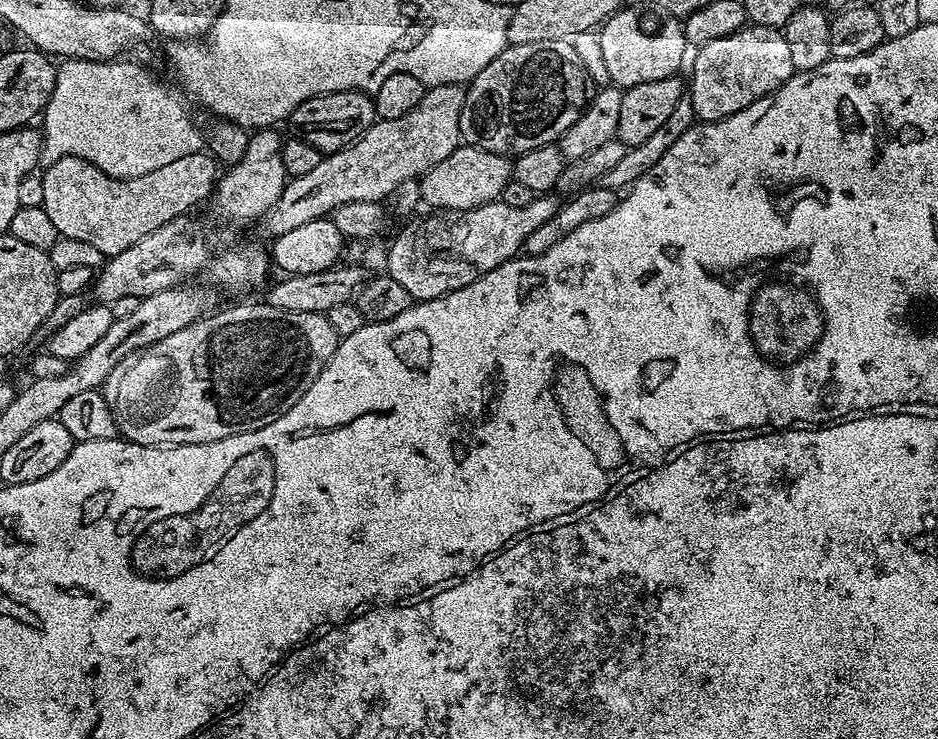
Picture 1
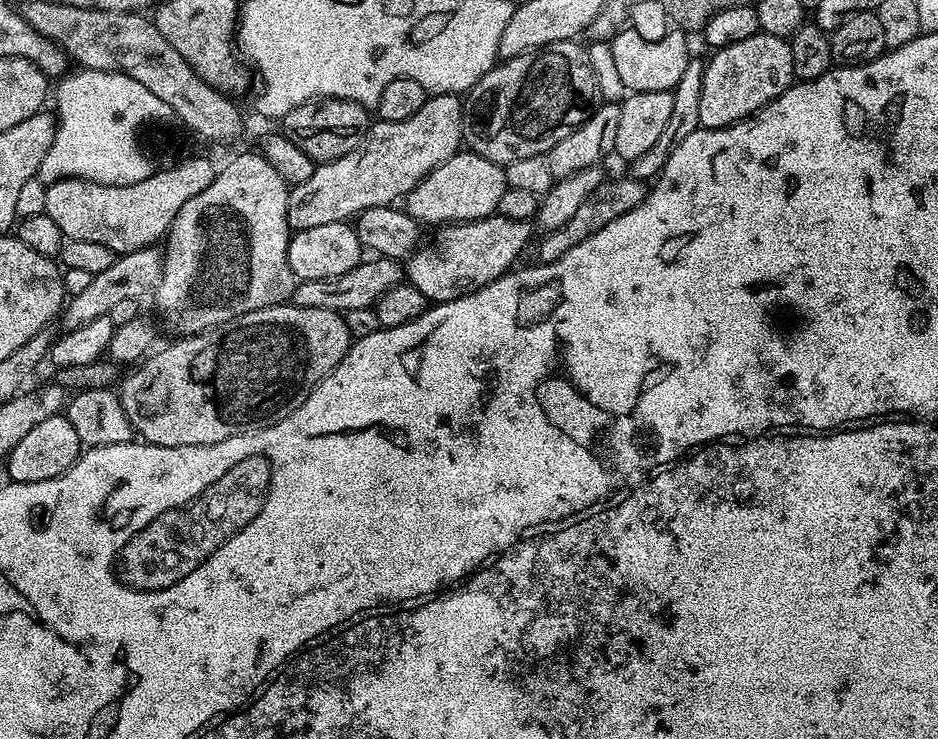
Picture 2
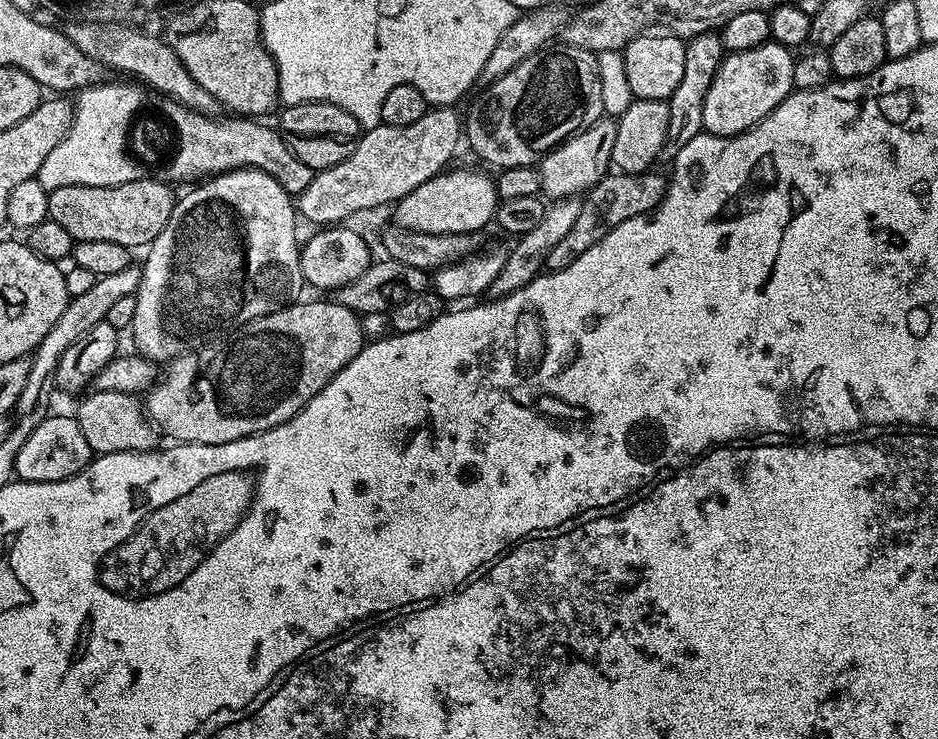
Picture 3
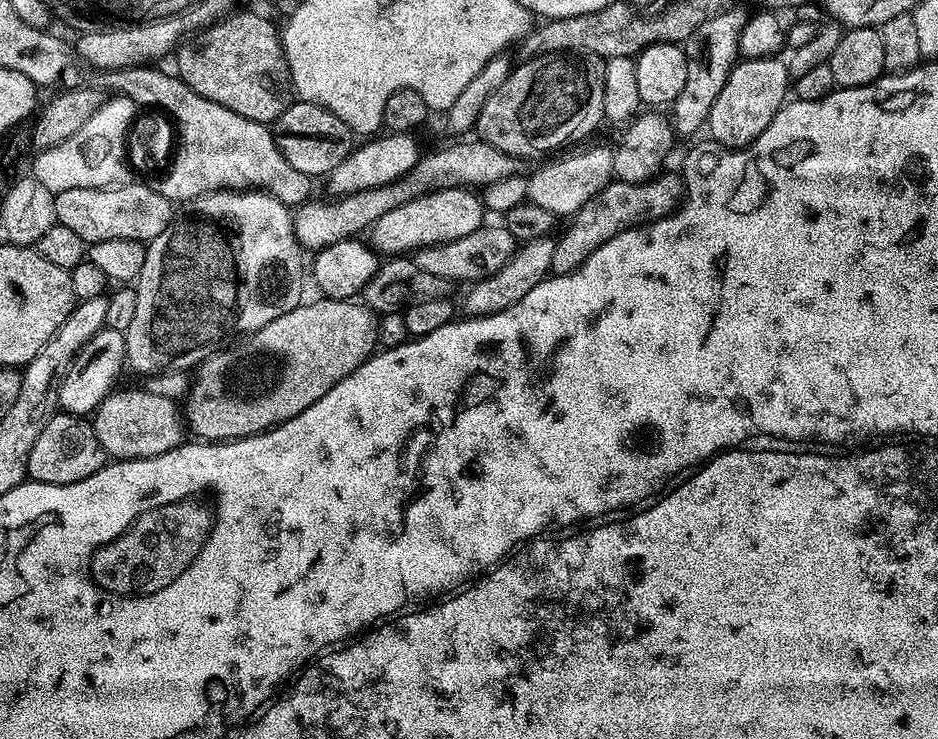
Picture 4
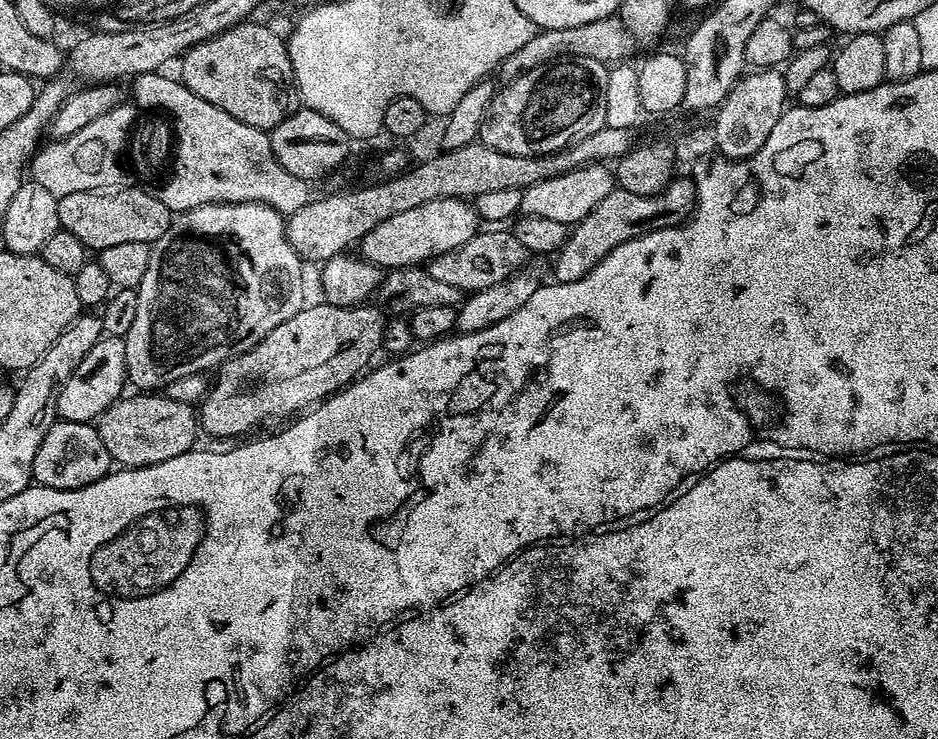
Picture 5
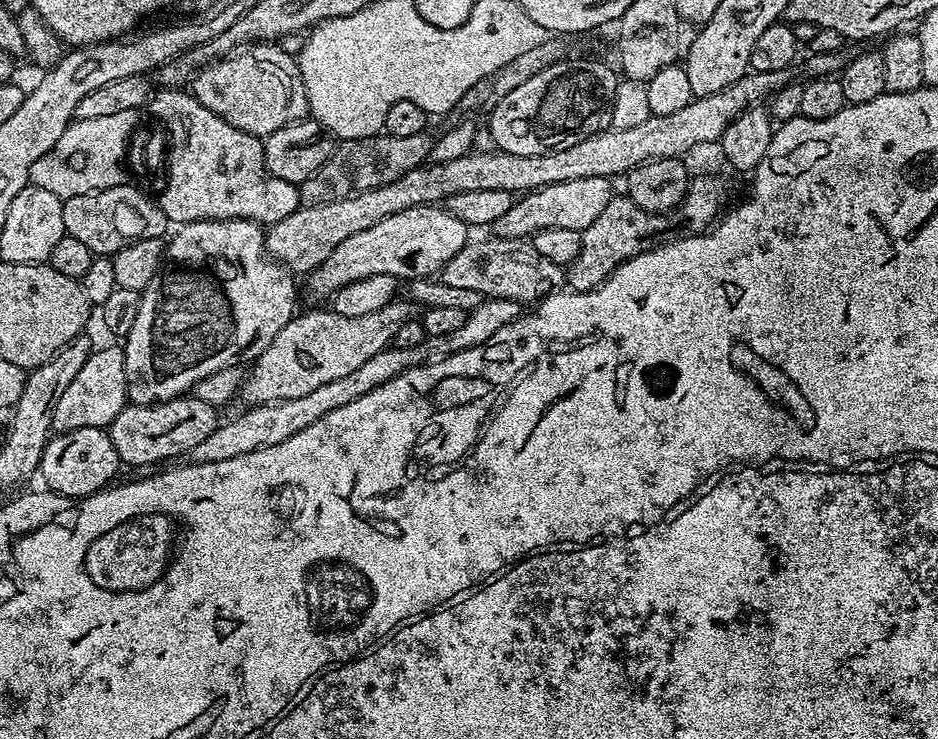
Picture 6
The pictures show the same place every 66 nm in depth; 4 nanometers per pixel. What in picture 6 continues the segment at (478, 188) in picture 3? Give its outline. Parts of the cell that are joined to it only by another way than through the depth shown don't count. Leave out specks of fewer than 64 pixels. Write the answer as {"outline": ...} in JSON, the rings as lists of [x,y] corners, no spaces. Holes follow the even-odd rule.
{"outline":[[[423,204],[390,214],[390,218],[382,218],[382,222],[374,222],[374,226],[346,238],[346,242],[342,242],[334,254],[330,254],[330,258],[326,258],[326,262],[307,277],[308,288],[316,296],[331,298],[342,286],[374,274],[390,274],[400,282],[435,277],[444,269],[446,262],[458,254],[458,250],[470,243],[468,232],[469,225],[444,206]]]}

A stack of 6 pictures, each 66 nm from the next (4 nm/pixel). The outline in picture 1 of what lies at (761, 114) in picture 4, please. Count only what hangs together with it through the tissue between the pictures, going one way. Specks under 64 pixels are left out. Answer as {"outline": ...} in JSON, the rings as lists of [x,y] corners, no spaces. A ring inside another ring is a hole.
{"outline":[[[753,23],[738,29],[734,34],[726,34],[726,38],[714,38],[714,42],[699,45],[697,52],[700,53],[692,64],[692,82],[690,80],[687,83],[686,94],[692,102],[697,121],[700,122],[730,118],[730,114],[746,110],[764,96],[777,92],[791,78],[794,71],[783,31]]]}

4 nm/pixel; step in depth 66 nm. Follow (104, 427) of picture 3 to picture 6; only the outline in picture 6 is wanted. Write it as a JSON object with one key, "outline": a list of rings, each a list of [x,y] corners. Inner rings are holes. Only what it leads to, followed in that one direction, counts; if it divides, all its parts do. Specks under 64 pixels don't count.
{"outline":[[[185,394],[161,404],[133,404],[129,402],[124,405],[118,418],[114,418],[114,422],[108,425],[106,431],[110,434],[110,438],[118,450],[121,465],[152,464],[155,460],[166,459],[167,456],[180,456],[183,452],[184,455],[191,454],[194,446],[198,446],[198,442],[202,442],[208,435],[214,434],[214,430],[218,426],[216,416],[218,416],[218,409],[210,406],[210,402],[202,402],[202,398]]]}

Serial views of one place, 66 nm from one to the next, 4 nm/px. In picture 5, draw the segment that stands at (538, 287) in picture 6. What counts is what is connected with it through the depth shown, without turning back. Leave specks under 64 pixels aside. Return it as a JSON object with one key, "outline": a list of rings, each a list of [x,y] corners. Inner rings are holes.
{"outline":[[[477,231],[476,236],[470,238],[470,242],[462,242],[462,246],[450,250],[446,254],[438,254],[433,260],[429,260],[426,269],[431,278],[438,278],[447,285],[458,286],[459,290],[471,294],[486,290],[490,286],[510,278],[525,267],[524,259],[529,259],[530,253],[524,249],[522,242],[518,242],[518,238],[514,238],[512,231],[484,231]]]}

